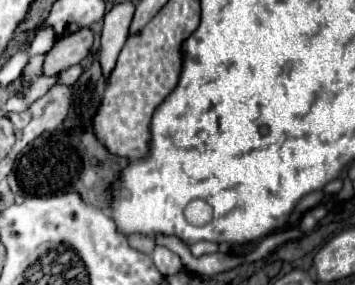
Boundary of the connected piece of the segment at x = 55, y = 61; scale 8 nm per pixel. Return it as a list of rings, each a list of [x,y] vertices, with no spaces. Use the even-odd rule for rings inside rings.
[[[88,27],[70,33],[68,37],[62,37],[60,41],[54,43],[54,47],[46,55],[44,75],[54,75],[72,65],[78,65],[92,53],[92,47],[94,47],[94,31]]]

